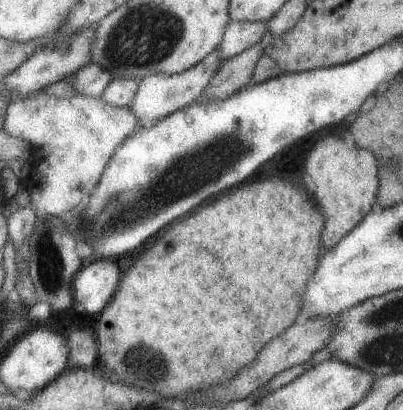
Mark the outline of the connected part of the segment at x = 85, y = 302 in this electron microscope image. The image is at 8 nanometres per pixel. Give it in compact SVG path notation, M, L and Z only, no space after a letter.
M95 259L73 275L73 309L99 313L109 304L119 284L119 267L113 259Z

